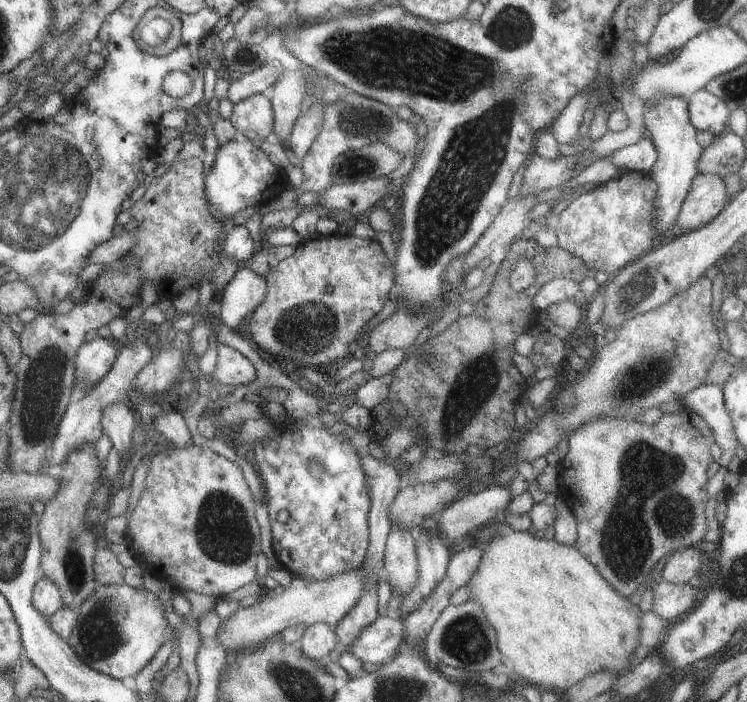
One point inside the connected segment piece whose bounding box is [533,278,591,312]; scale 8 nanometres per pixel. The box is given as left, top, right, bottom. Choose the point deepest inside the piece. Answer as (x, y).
(559, 289)

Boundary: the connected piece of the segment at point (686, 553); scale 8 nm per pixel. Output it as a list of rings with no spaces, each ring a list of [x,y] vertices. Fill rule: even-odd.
[[[697,546],[687,548],[687,550],[675,550],[675,554],[671,554],[665,560],[665,566],[661,570],[661,578],[663,582],[669,584],[687,584],[687,582],[695,582],[695,574],[699,570],[701,564],[701,552],[697,550]]]

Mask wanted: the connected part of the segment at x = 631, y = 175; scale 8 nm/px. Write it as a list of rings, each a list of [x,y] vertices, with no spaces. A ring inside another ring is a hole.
[[[623,172],[603,186],[575,198],[561,214],[555,216],[553,226],[559,238],[559,248],[579,256],[585,266],[595,272],[607,272],[611,278],[643,254],[655,248],[655,234],[651,228],[651,210],[655,198],[655,182],[641,172]]]

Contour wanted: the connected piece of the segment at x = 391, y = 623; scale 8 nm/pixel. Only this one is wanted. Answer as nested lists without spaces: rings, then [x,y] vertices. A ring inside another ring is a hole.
[[[379,616],[371,622],[369,628],[361,632],[361,636],[357,636],[355,644],[349,646],[347,652],[351,652],[361,662],[381,666],[395,658],[403,640],[405,640],[403,620]]]

